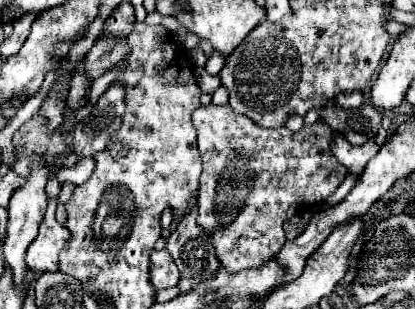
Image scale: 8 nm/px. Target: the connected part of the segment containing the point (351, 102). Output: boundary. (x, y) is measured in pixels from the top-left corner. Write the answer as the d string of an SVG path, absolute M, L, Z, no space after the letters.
M342 92L334 98L334 102L348 110L348 108L358 108L364 102L364 96L362 96L362 92Z

